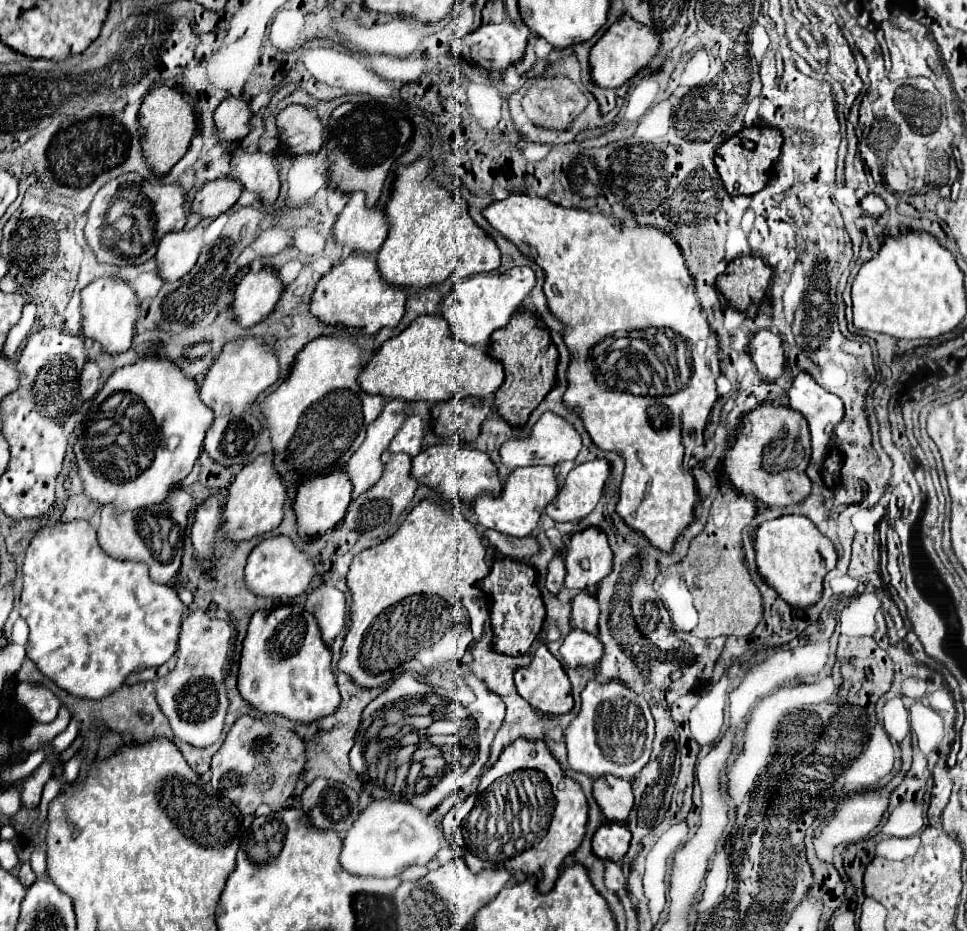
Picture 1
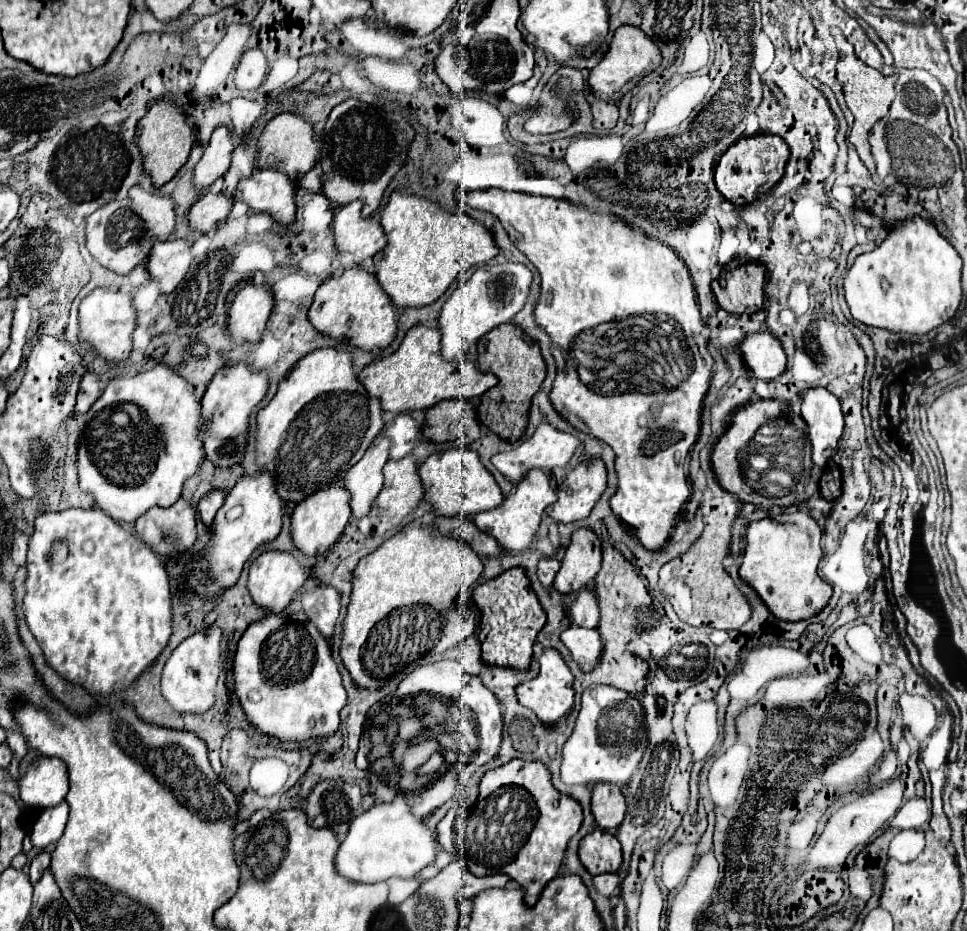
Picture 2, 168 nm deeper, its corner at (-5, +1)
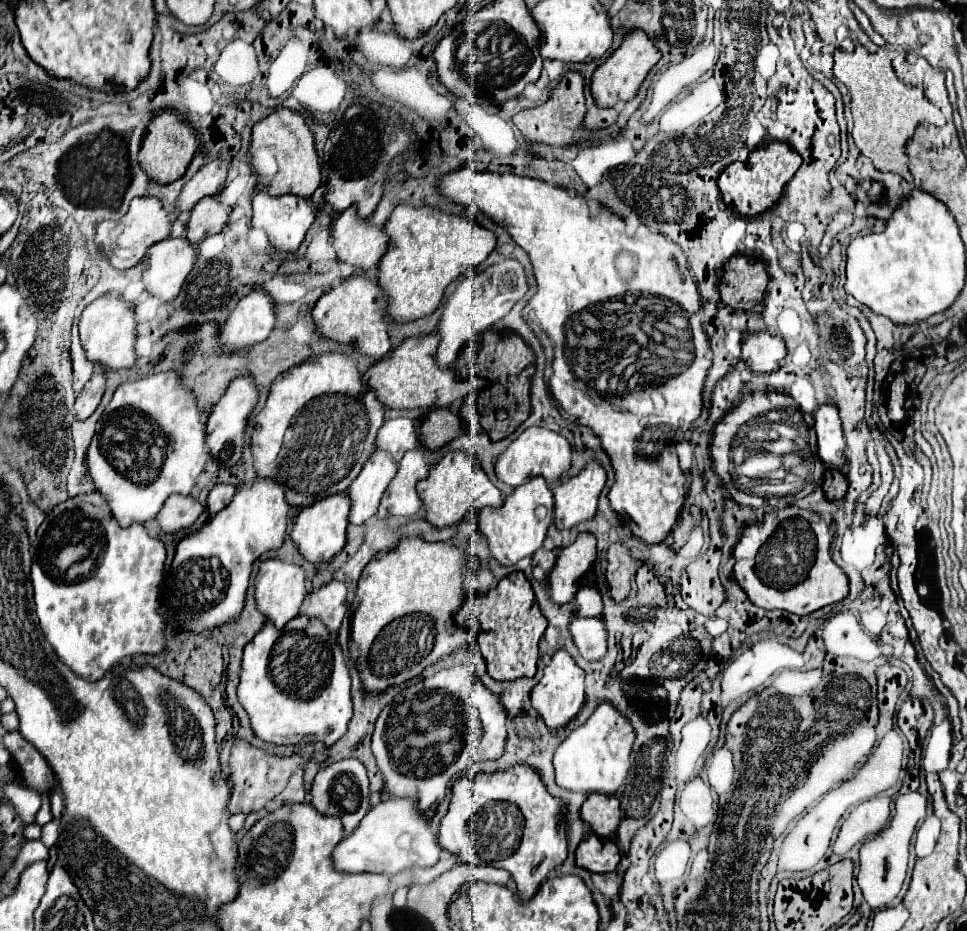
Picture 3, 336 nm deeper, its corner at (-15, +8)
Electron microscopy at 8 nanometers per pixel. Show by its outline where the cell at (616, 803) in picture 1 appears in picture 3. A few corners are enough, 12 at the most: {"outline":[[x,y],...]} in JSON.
{"outline":[[590,793],[584,821],[600,837],[620,825],[616,795]]}

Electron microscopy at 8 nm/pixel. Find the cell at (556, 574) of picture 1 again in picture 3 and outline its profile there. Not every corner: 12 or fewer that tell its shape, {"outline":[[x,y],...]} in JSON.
{"outline":[[538,549],[532,557],[534,577],[548,581],[556,551]]}

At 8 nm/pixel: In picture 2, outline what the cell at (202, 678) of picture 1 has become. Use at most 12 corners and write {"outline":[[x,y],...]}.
{"outline":[[222,630],[180,642],[162,672],[178,712],[214,706]]}

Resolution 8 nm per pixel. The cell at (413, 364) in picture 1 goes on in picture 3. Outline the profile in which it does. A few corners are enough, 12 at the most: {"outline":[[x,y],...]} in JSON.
{"outline":[[436,333],[364,373],[390,409],[448,407],[468,380],[436,363]]}

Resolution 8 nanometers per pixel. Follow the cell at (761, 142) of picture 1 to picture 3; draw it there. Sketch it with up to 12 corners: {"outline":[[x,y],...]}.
{"outline":[[770,141],[718,179],[722,199],[740,215],[778,201],[802,157]]}

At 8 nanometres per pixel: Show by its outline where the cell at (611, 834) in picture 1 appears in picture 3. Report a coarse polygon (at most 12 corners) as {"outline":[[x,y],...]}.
{"outline":[[590,833],[576,865],[592,873],[616,871],[622,855],[614,839]]}

